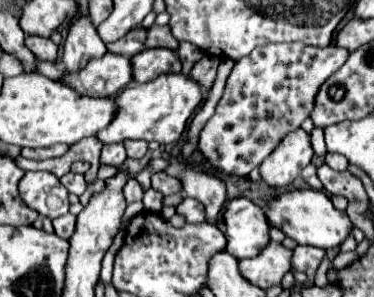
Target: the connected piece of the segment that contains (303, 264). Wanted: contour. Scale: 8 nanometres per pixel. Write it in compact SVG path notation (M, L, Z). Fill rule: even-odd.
M296 246L294 250L294 270L302 270L310 276L310 280L314 278L316 268L320 266L320 262L324 260L326 250L322 248L314 248L314 246Z

